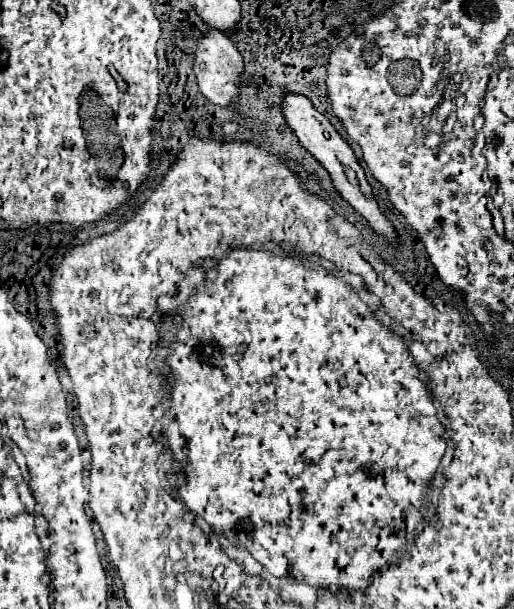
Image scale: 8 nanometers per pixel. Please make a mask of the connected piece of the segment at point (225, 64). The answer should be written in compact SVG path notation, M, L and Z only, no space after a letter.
M207 31L205 37L197 43L193 69L195 69L195 75L197 75L199 91L205 95L205 99L209 103L213 103L217 107L229 107L229 105L237 103L245 63L243 63L241 53L237 51L237 47L233 45L233 41L229 37L225 37L219 31Z

